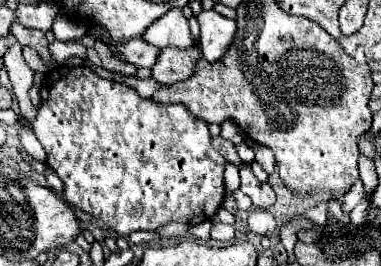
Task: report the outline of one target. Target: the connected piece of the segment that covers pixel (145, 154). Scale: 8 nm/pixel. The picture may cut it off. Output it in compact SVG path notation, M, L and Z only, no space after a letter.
M57 65L57 67L53 67L51 73L47 73L47 77L43 79L43 85L41 85L41 107L39 107L39 113L37 113L35 123L33 123L33 133L47 151L47 163L51 163L51 167L55 169L55 173L59 175L59 179L65 185L65 193L63 193L65 201L69 201L73 207L79 207L85 213L101 219L103 223L107 223L111 229L115 229L123 237L127 237L131 231L139 231L139 229L155 231L159 225L165 225L165 223L171 223L171 221L179 221L179 223L187 223L187 225L197 225L197 223L209 221L223 203L223 197L225 197L225 187L223 187L225 159L211 145L209 125L203 119L197 119L181 103L177 103L177 105L159 105L155 101L143 99L143 97L137 95L137 91L129 89L127 85L97 77L85 65L81 65L81 67Z

